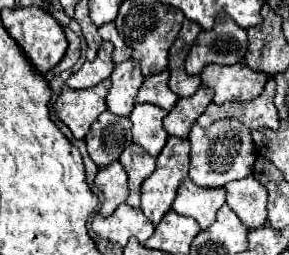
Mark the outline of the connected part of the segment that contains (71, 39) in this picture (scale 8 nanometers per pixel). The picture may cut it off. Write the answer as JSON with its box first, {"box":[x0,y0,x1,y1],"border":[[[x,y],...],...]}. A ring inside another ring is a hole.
{"box":[51,30,81,76],"border":[[[65,30],[65,36],[67,36],[67,42],[69,42],[69,48],[67,48],[67,52],[65,52],[65,56],[63,56],[63,60],[51,70],[51,74],[53,76],[57,76],[57,74],[61,74],[63,70],[69,70],[69,68],[73,68],[73,64],[79,60],[79,50],[81,50],[81,44],[79,44],[79,38],[77,38],[77,34],[73,32],[73,30]]]}

